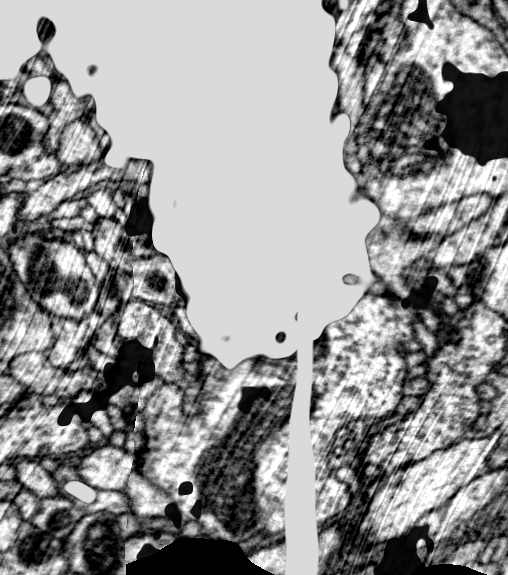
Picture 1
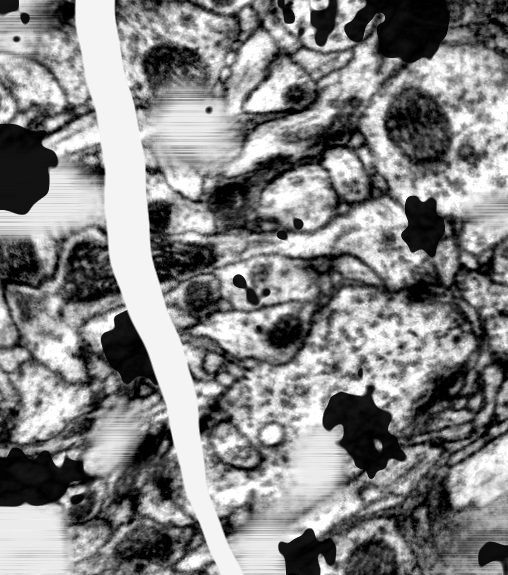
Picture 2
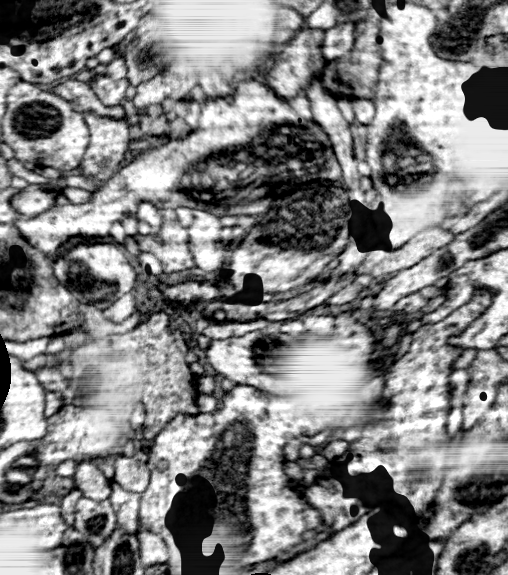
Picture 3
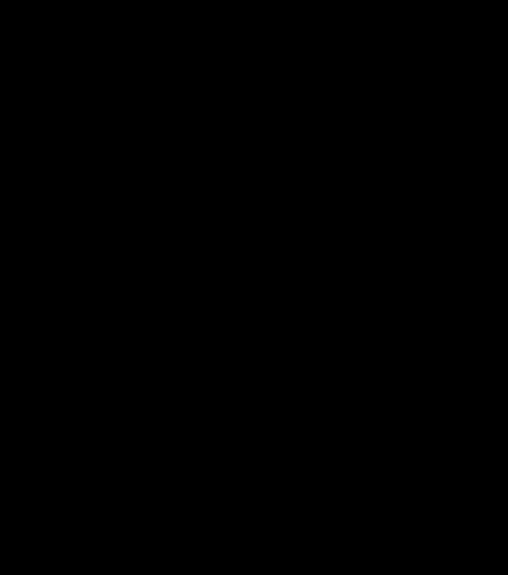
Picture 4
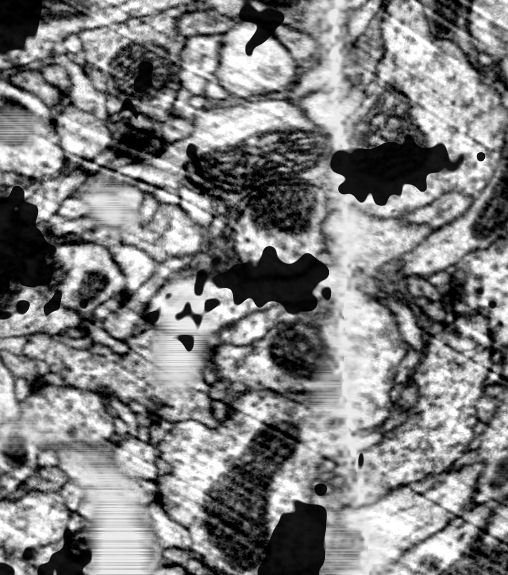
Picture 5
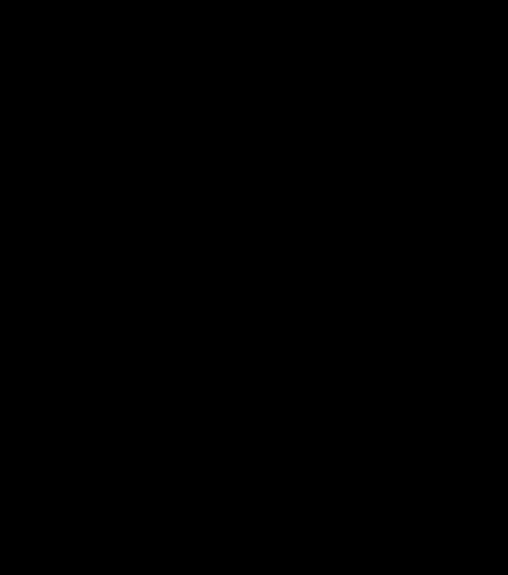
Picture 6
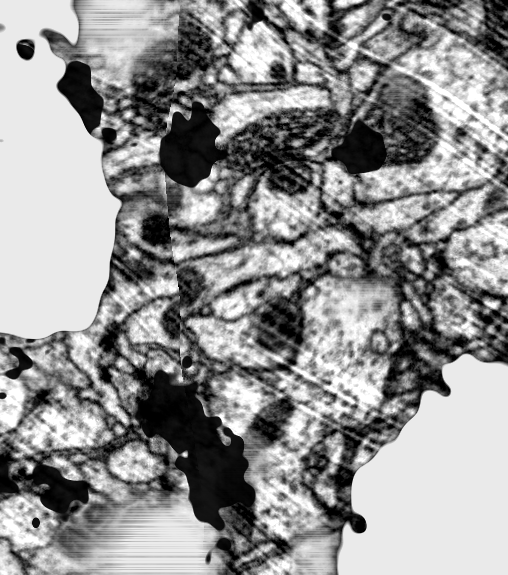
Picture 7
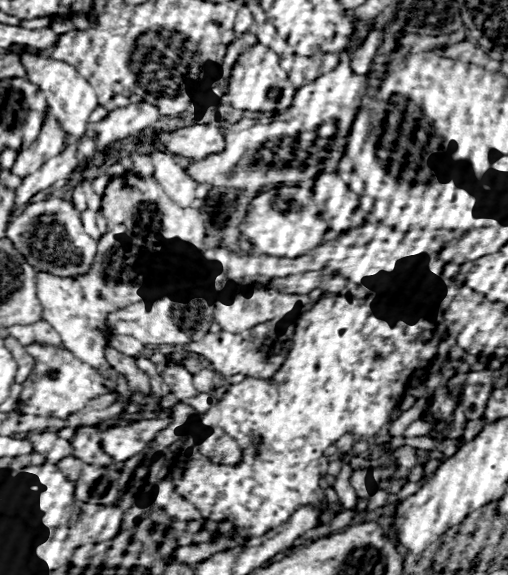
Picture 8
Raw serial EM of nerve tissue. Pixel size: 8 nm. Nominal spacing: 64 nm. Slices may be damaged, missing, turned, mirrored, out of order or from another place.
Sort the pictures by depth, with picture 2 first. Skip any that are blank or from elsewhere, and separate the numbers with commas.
2, 8, 7, 1, 5, 3

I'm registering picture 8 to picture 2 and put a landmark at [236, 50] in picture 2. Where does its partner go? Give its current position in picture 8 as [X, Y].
[226, 37]

